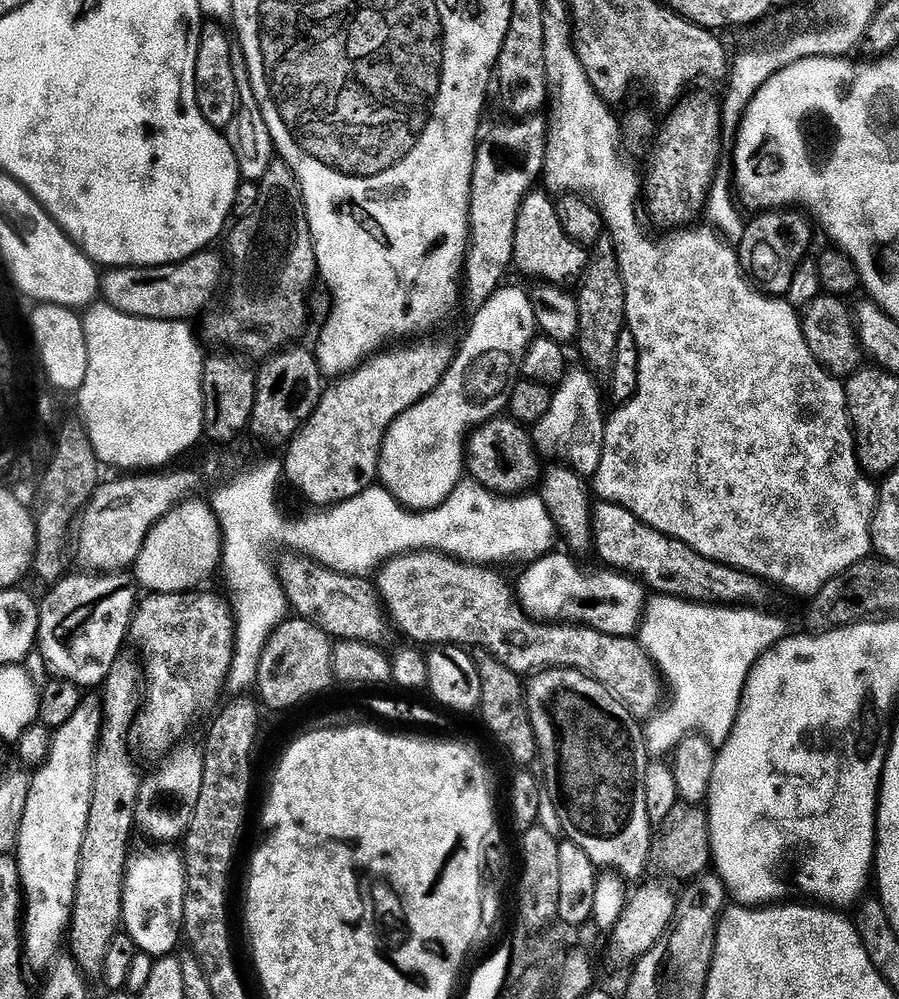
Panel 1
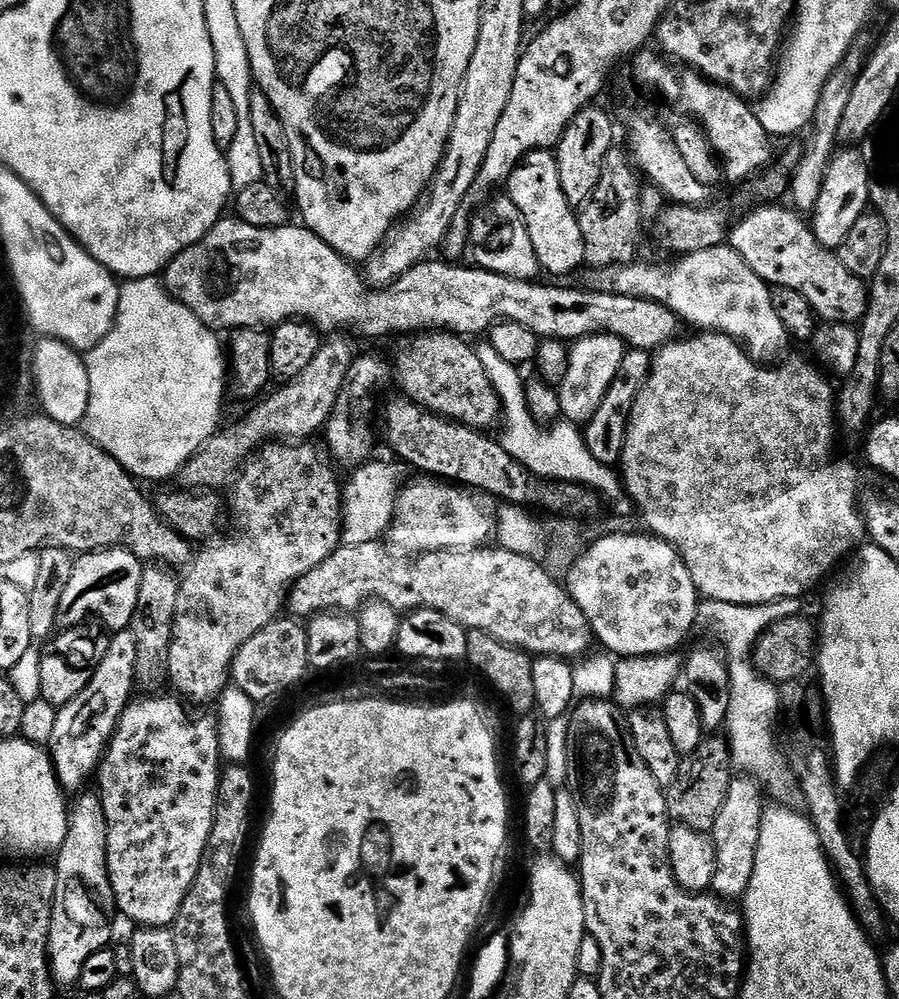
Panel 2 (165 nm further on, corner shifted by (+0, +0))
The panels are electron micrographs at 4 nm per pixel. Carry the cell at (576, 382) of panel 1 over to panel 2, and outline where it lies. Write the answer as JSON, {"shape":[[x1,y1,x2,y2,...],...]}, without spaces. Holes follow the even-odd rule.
{"shape":[[608,333,591,334,571,345,568,372,566,378,557,387,562,414,567,421,577,426,587,425,592,421,609,386,613,384,627,351,627,345,623,340]]}

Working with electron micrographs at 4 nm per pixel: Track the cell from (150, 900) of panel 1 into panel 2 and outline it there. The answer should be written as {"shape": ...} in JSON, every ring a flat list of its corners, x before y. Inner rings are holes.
{"shape":[[148,694,139,700,133,699,128,708,120,718,120,724,108,744,108,749,104,753,98,769,98,779,100,786,98,792,103,797,108,823,108,877,106,884,112,887,112,896,116,899,116,904,120,907,120,912,124,916,129,916,136,923,136,926,145,928,168,928,176,923,176,916,180,912,182,902,198,874,198,866,202,862,202,854,208,845,212,820,216,816,216,799,218,798,218,786,220,785,220,774,222,771,222,757,219,748,219,730,217,728,217,717,195,716,191,712,193,709,186,706,185,701,179,695,164,696,165,694]]}

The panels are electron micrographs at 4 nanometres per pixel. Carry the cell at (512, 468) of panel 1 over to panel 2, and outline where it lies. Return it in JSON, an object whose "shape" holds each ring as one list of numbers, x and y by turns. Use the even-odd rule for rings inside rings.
{"shape":[[444,330,424,332,412,339,411,344,399,354,396,364,394,360,396,378,398,384,400,380,405,397,435,415,481,432,489,431,496,422,499,423,503,413,502,403,484,370,477,349,466,343,469,341]]}

